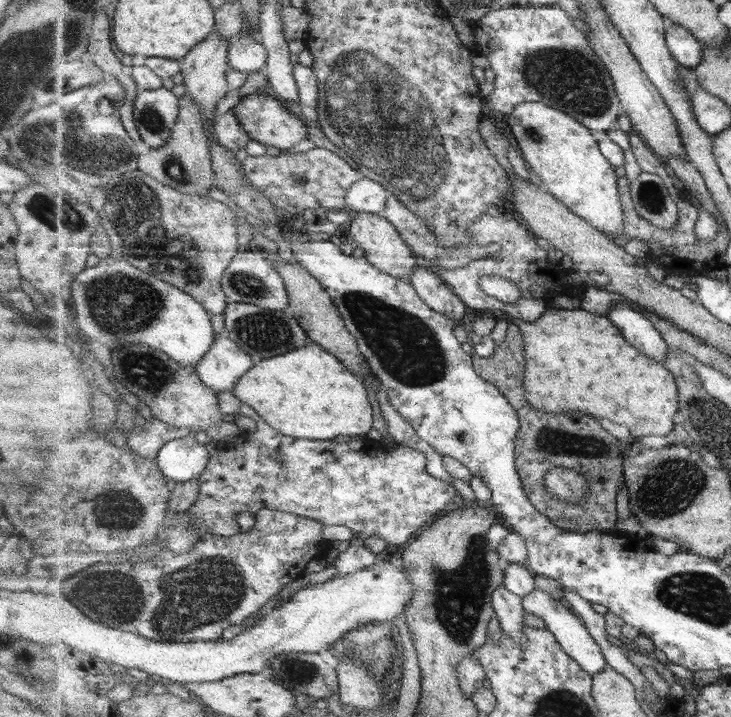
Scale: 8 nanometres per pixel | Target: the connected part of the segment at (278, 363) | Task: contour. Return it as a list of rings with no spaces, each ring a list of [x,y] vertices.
[[[310,343],[295,352],[275,356],[269,360],[257,361],[256,365],[238,380],[232,390],[241,402],[252,406],[255,411],[279,432],[295,438],[331,440],[337,438],[360,438],[373,430],[373,406],[369,392],[361,376],[351,372],[334,353],[320,344]]]

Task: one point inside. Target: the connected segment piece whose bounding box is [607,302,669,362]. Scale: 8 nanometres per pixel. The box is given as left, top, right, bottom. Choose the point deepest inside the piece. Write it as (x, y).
(636, 325)

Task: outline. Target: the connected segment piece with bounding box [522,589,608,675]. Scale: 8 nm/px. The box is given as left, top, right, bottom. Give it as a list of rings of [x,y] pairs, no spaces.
[[[535,589],[532,593],[527,593],[527,596],[524,596],[522,605],[525,613],[534,614],[544,621],[547,629],[555,634],[559,645],[575,661],[578,661],[583,670],[592,675],[604,671],[604,668],[608,665],[606,656],[603,655],[603,650],[599,647],[595,638],[591,636],[590,630],[578,614],[571,612],[567,606],[561,604],[560,600],[554,600],[551,594],[547,594],[547,592],[540,589]]]

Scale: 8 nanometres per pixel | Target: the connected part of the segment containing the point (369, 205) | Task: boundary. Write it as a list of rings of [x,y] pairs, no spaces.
[[[363,177],[347,190],[345,211],[355,210],[383,216],[389,196],[390,193],[380,182]]]

